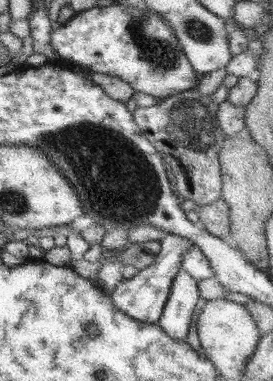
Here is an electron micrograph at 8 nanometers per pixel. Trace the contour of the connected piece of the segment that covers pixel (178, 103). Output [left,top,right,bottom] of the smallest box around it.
[132,88,226,207]

